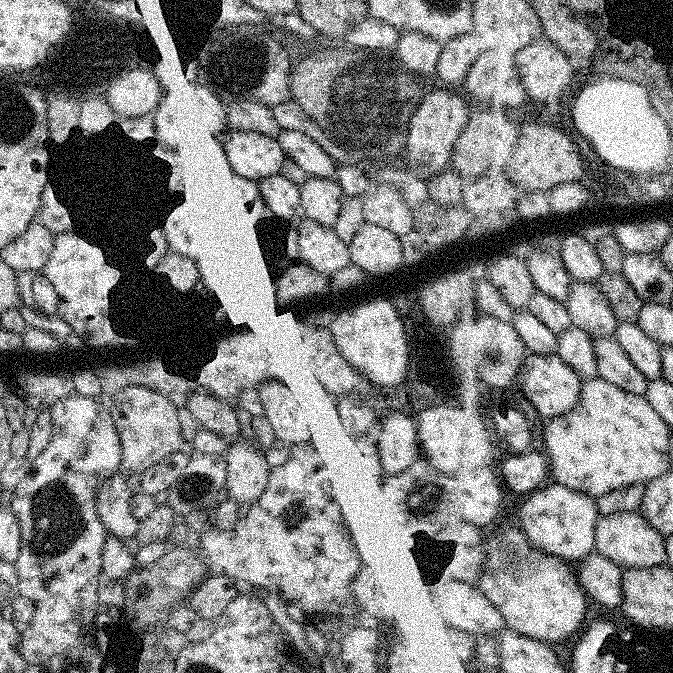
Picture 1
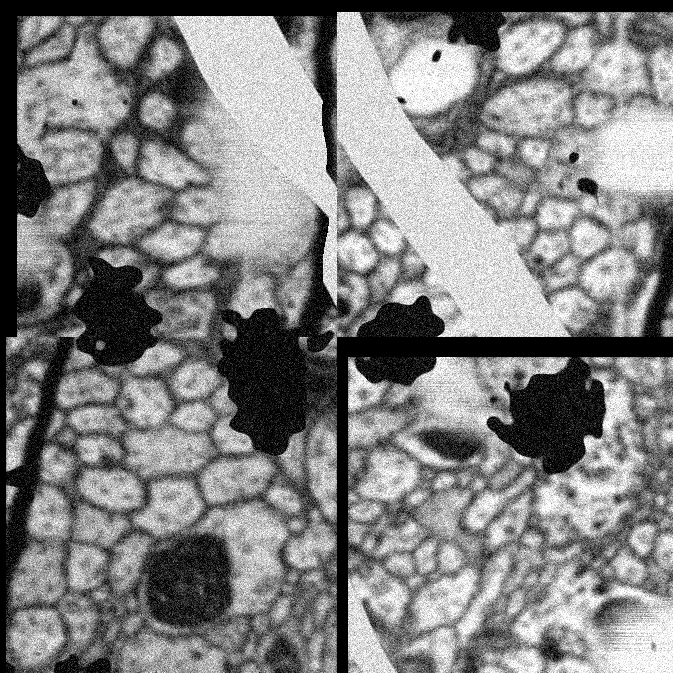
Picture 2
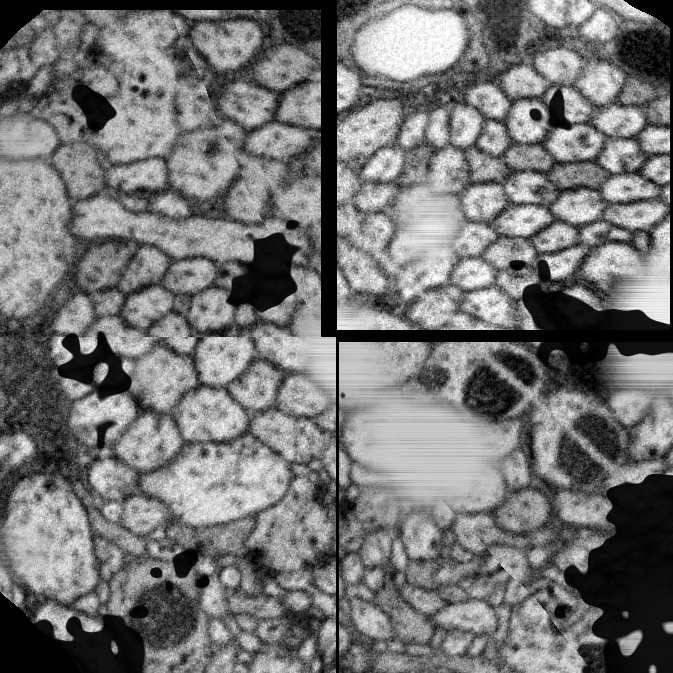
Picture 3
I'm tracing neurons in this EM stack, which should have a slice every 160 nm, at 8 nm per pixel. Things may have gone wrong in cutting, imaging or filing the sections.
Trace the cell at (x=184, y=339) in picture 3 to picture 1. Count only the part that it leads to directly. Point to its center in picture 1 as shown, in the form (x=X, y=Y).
(x=279, y=195)

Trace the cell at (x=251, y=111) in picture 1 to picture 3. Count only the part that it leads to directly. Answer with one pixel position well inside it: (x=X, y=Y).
(x=146, y=269)

